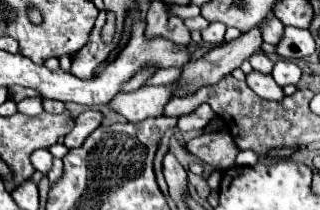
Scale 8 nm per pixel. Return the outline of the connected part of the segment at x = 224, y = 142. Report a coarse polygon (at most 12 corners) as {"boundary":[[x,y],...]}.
{"boundary":[[225,133],[199,135],[185,143],[187,151],[207,165],[229,169],[235,147]]}

